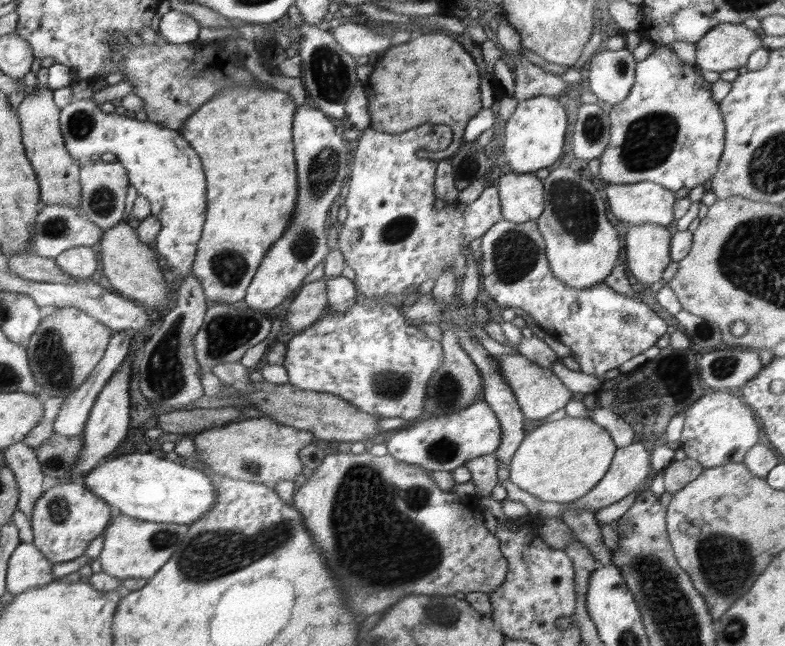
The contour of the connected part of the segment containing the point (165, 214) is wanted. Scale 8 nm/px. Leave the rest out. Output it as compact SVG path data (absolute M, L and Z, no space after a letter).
M74 98L62 108L61 126L69 154L78 161L105 153L116 155L116 160L128 171L130 186L151 203L151 214L161 222L160 232L153 240L156 250L166 259L170 272L184 281L196 261L197 246L208 216L208 190L198 152L173 128L105 113L98 107L94 101Z

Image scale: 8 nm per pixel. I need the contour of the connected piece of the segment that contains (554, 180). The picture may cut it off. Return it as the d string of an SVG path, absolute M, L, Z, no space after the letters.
M556 168L542 180L544 188L543 213L537 218L537 227L545 240L546 258L552 274L569 287L577 289L590 288L604 282L610 272L616 268L620 244L614 225L606 217L604 191L590 180L584 180L580 174L568 168Z

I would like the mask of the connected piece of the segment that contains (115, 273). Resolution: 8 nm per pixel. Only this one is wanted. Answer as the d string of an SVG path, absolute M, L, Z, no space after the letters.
M126 222L116 225L112 229L105 230L100 240L100 260L102 261L102 272L107 276L108 282L131 300L138 300L140 305L156 306L156 308L174 303L174 297L170 299L167 294L172 294L168 281L164 280L160 266L156 270L156 254L148 248L148 244L142 244L138 240L136 229L128 226Z

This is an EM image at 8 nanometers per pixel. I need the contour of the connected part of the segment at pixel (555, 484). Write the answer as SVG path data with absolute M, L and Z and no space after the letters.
M564 417L526 433L509 464L509 479L536 498L570 503L590 492L609 471L616 445L610 433L588 417Z

